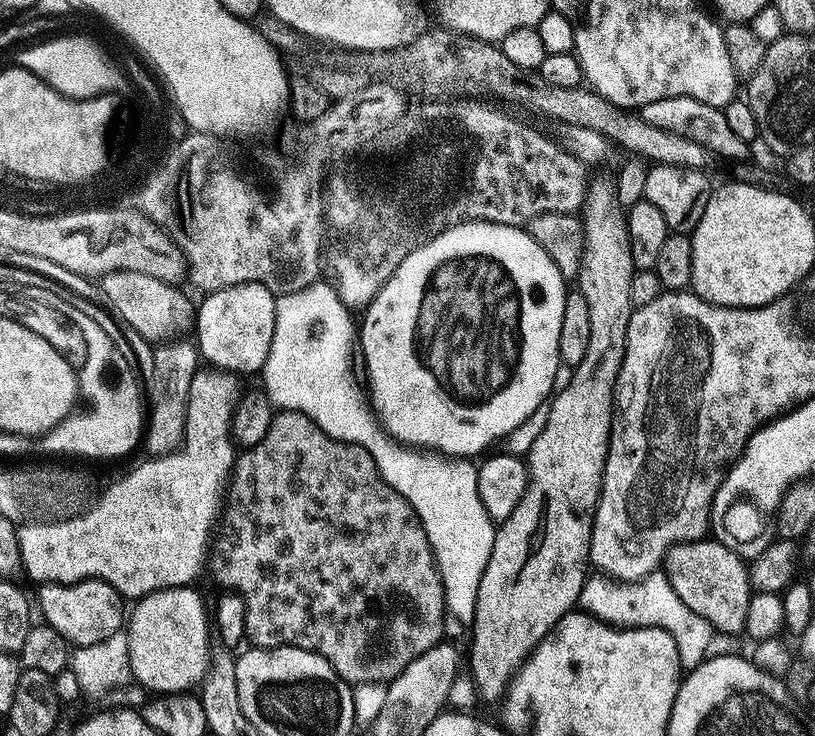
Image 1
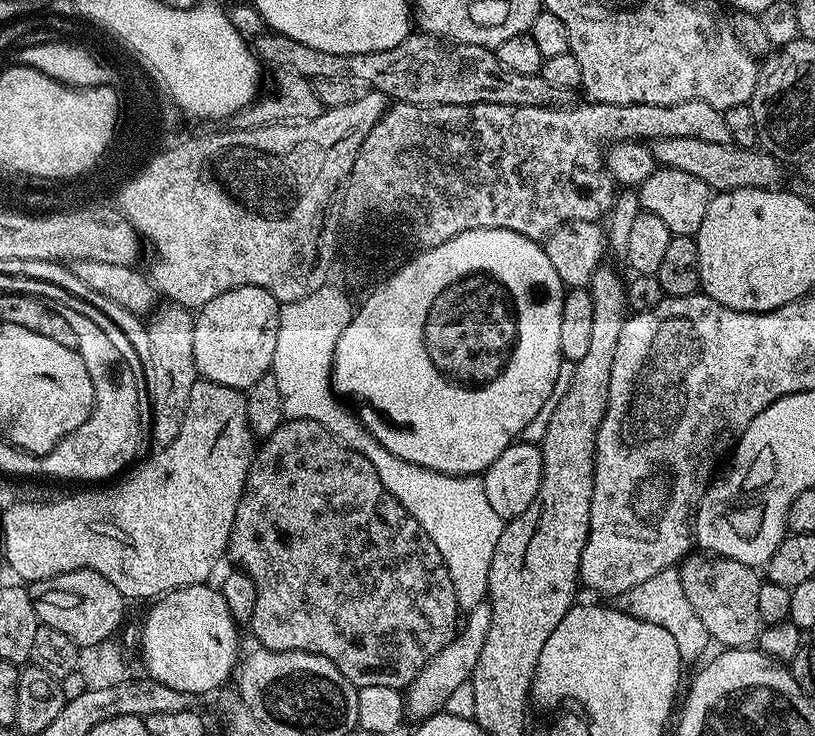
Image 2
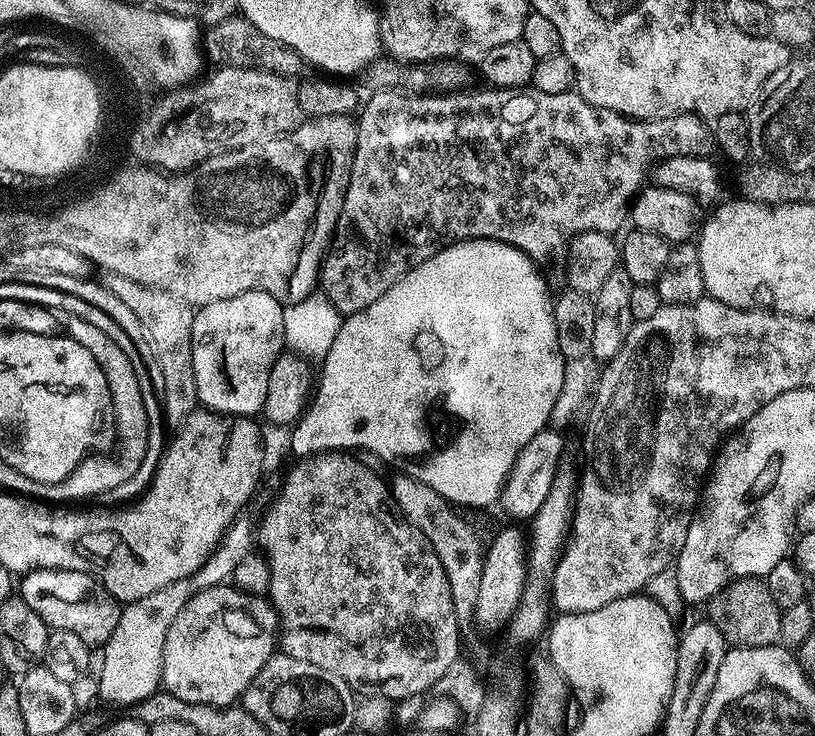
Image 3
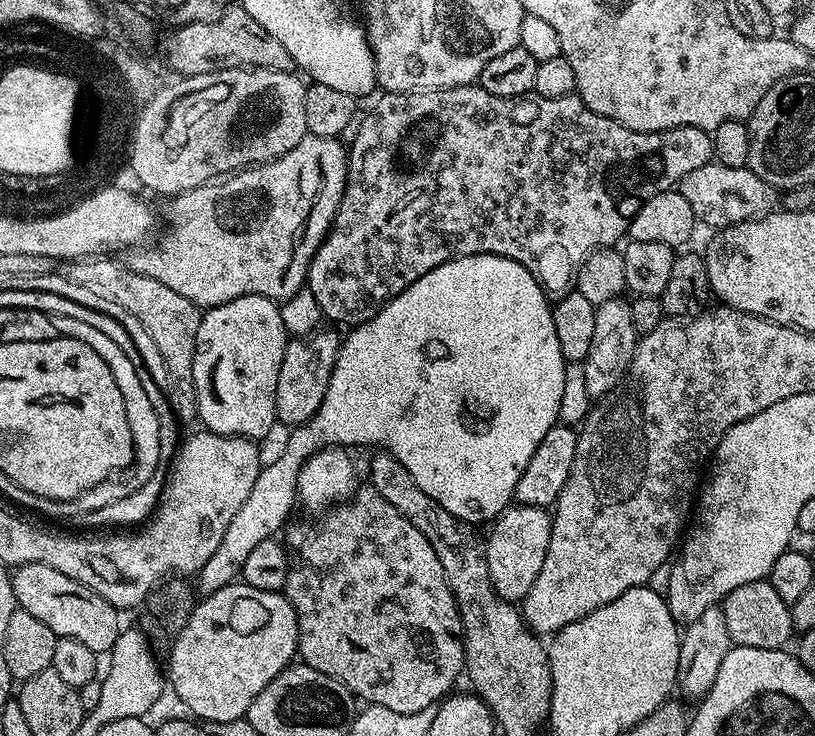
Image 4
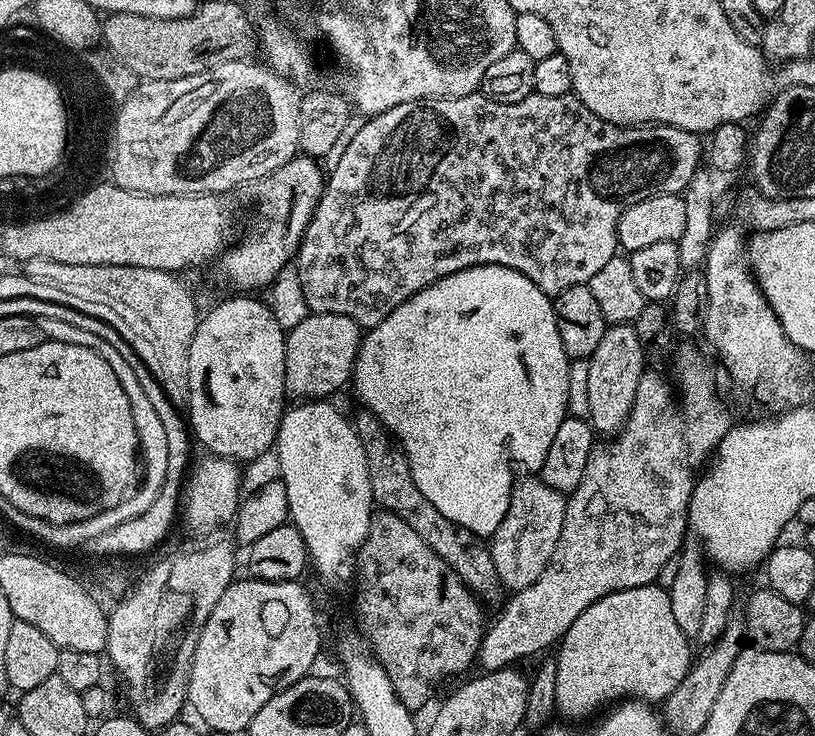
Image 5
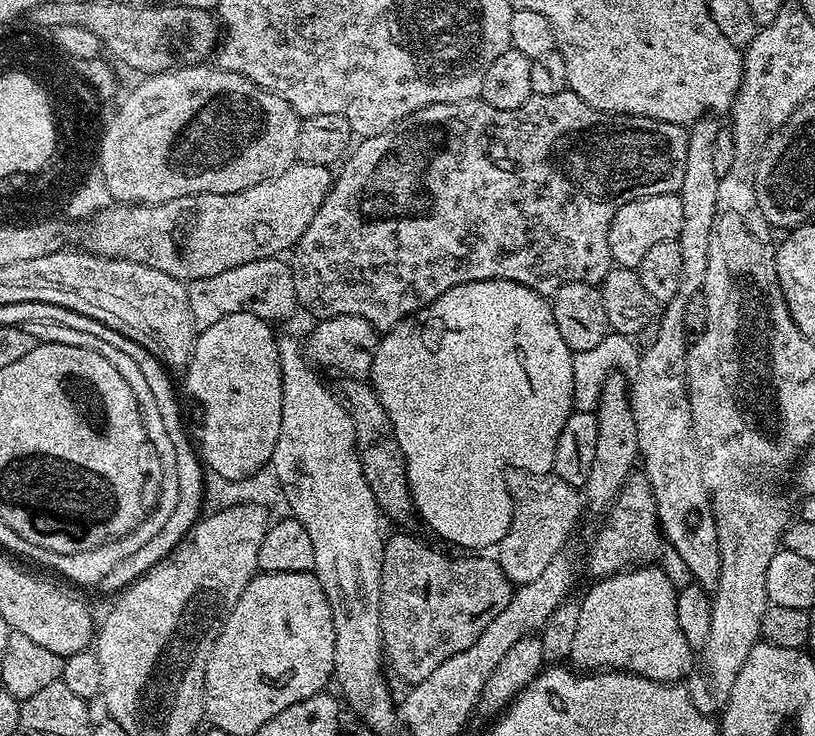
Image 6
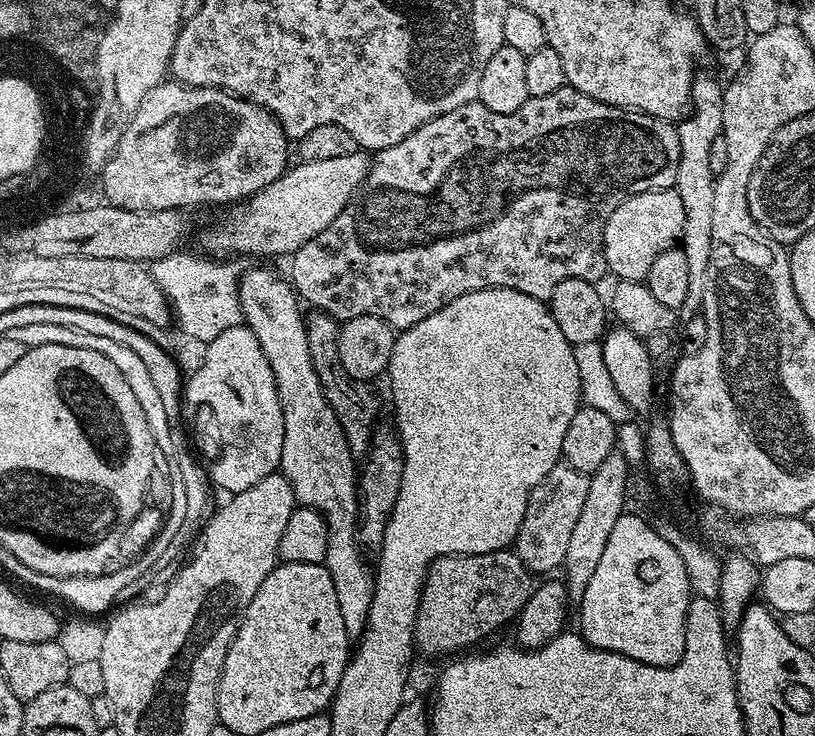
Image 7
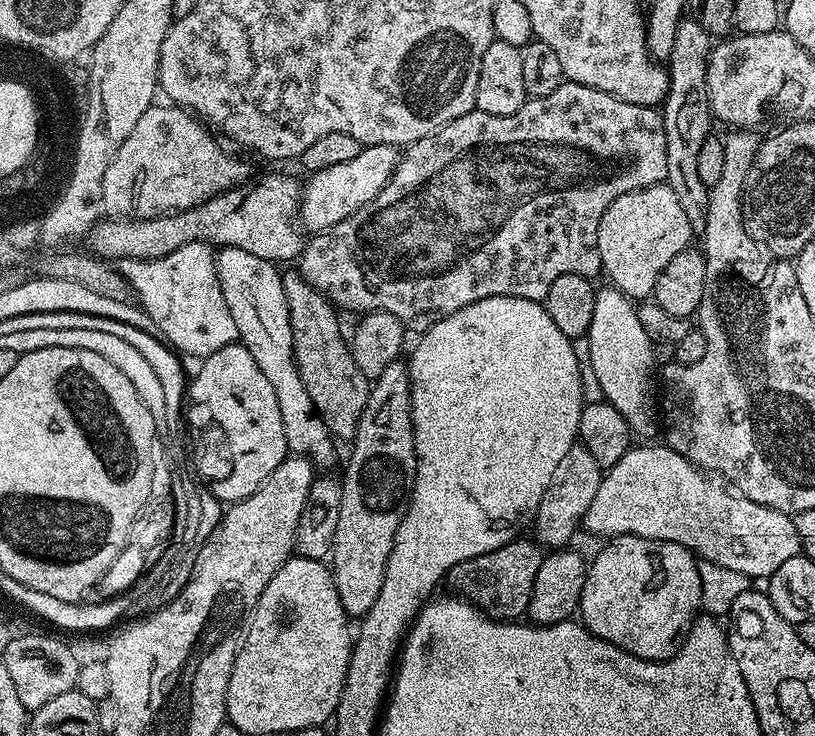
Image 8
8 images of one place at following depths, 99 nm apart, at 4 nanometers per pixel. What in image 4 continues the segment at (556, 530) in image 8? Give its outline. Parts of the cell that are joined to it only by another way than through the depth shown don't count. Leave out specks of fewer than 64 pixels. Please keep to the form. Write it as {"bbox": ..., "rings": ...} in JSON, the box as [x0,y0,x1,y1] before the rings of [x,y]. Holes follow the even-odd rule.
{"bbox":[487,502,552,602],"rings":[[[519,502],[504,509],[494,521],[496,529],[492,537],[487,537],[488,565],[490,582],[503,600],[509,602],[523,601],[525,594],[534,586],[542,562],[546,562],[546,550],[550,546],[552,518],[548,508],[539,508]]]}

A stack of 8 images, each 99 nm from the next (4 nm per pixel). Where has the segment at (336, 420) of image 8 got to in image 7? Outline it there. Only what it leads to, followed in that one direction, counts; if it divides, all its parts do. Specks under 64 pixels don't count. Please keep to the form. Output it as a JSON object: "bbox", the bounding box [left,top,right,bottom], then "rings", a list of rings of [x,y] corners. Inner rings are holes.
{"bbox":[306,311,380,457],"rings":[[[313,311],[311,315],[306,320],[306,342],[310,342],[310,362],[314,362],[314,374],[318,374],[318,382],[322,382],[326,402],[330,402],[330,410],[334,410],[346,434],[353,457],[363,457],[366,449],[371,447],[372,434],[378,424],[376,419],[380,416],[380,400],[371,383],[355,380],[346,374],[338,358],[340,324],[324,312]]]}

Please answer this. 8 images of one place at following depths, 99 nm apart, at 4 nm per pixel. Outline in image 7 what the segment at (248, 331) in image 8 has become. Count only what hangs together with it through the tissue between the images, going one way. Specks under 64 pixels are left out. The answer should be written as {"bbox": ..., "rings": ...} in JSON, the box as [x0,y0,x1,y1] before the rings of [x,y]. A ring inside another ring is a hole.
{"bbox":[240,268,374,637],"rings":[[[252,268],[240,277],[240,315],[243,323],[258,338],[258,346],[262,346],[262,354],[266,354],[266,362],[270,362],[270,370],[274,370],[274,382],[278,390],[278,398],[282,402],[284,415],[284,437],[282,438],[282,458],[279,471],[290,482],[296,495],[297,505],[313,508],[324,515],[328,527],[328,545],[324,567],[330,570],[330,578],[334,578],[334,590],[338,594],[338,610],[342,610],[342,622],[346,624],[349,637],[359,637],[360,631],[366,626],[366,618],[370,614],[370,602],[374,594],[374,572],[366,561],[360,557],[362,545],[358,539],[358,497],[356,481],[358,464],[346,442],[346,434],[334,414],[330,410],[330,402],[326,402],[322,382],[318,382],[318,374],[314,374],[314,362],[310,362],[310,342],[306,342],[306,316],[300,313],[302,301],[296,295],[296,289],[287,279],[279,280],[268,268]]]}

